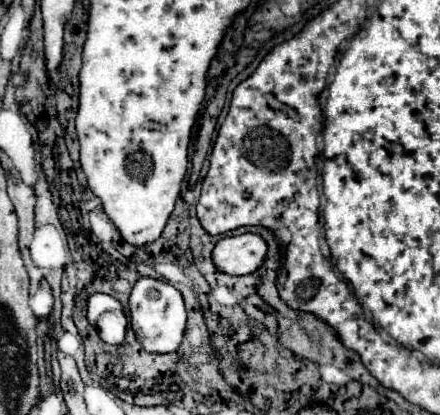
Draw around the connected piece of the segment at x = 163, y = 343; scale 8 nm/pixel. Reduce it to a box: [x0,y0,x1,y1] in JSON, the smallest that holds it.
[130,277,186,353]

